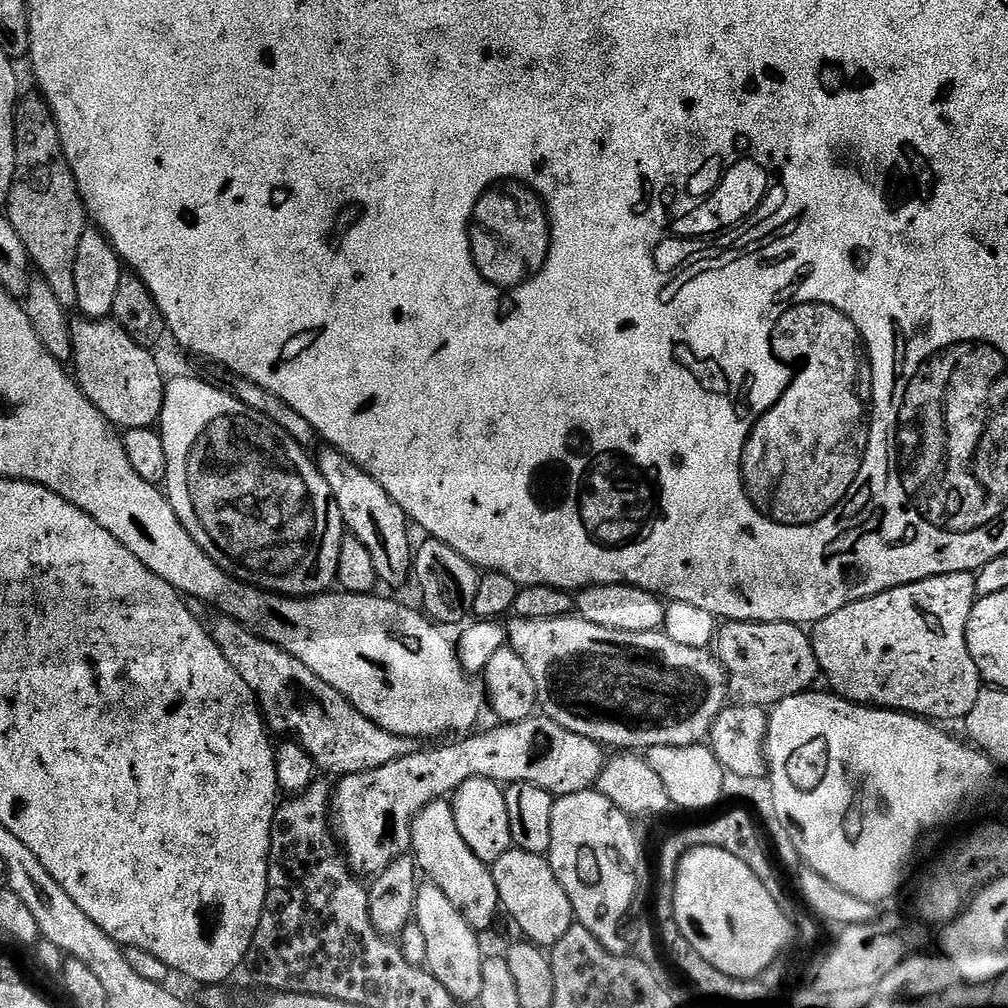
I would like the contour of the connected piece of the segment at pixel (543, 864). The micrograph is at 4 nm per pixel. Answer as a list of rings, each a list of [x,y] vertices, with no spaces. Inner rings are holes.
[[[514,846],[490,867],[494,886],[498,886],[501,909],[508,911],[509,918],[520,927],[519,935],[542,949],[551,950],[558,938],[572,928],[574,917],[570,898],[566,898],[566,890],[562,890],[562,882],[558,882],[550,862],[541,853]]]

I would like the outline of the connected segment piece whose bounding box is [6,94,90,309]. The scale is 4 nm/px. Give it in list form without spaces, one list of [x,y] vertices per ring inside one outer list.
[[[39,94],[26,96],[16,105],[16,169],[12,189],[8,195],[6,214],[14,230],[18,230],[18,238],[22,238],[39,279],[50,282],[50,290],[54,290],[58,302],[62,302],[64,308],[71,309],[78,298],[78,290],[74,287],[78,242],[82,242],[82,234],[85,228],[89,227],[90,221],[87,212],[84,211],[76,179],[70,170],[70,162],[66,162],[62,138],[58,134],[58,126],[50,106]]]

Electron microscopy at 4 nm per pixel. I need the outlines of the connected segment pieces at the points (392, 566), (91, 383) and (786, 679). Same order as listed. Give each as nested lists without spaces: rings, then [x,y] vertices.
[[[321,447],[314,459],[322,478],[326,478],[338,502],[338,510],[342,510],[345,529],[356,536],[358,542],[366,546],[366,550],[370,550],[377,581],[381,585],[389,584],[392,588],[402,587],[414,572],[414,540],[412,544],[412,536],[408,533],[410,521],[402,506],[398,506],[398,502],[394,502],[394,498],[390,498],[390,494],[382,490],[380,483],[370,478],[370,474],[366,474],[366,470],[359,468],[337,448]]]
[[[76,318],[72,320],[72,354],[74,367],[74,379],[81,390],[94,402],[94,406],[117,429],[130,428],[156,428],[160,423],[162,406],[164,405],[164,386],[166,376],[160,373],[160,364],[155,360],[149,349],[138,346],[122,326],[109,318],[106,320],[90,320]]]
[[[729,620],[719,625],[714,641],[714,655],[720,659],[720,665],[728,675],[728,690],[733,701],[742,704],[756,704],[767,709],[773,704],[782,702],[782,698],[793,696],[813,687],[822,673],[818,666],[818,658],[814,658],[812,637],[803,632],[801,625],[787,620],[762,622],[761,620]]]

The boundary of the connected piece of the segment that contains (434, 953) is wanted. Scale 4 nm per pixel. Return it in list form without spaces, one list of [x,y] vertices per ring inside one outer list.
[[[424,882],[416,889],[414,921],[422,926],[422,935],[426,937],[426,967],[429,972],[446,986],[453,998],[482,994],[482,962],[486,955],[480,949],[481,937],[466,922],[463,912],[442,894],[436,884]]]

